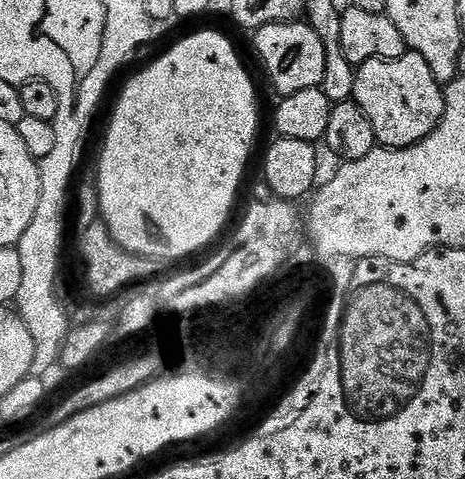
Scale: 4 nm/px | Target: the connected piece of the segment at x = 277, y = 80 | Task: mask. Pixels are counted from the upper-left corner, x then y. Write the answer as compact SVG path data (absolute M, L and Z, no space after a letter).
M304 20L287 23L271 23L256 30L253 45L257 48L257 57L269 76L269 81L278 89L281 97L295 91L320 89L325 71L324 45L316 31Z

